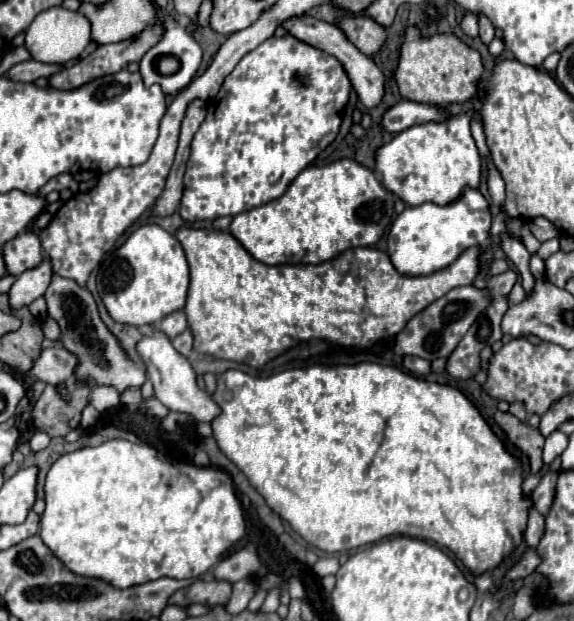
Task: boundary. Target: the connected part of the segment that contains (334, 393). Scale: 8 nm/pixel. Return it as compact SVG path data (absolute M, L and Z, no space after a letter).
M376 363L362 365L342 365L342 367L324 367L314 365L310 369L292 369L282 371L272 377L250 377L242 371L226 371L218 375L218 389L212 395L214 401L222 407L220 417L212 421L214 437L222 453L248 477L250 485L266 499L270 509L278 513L290 527L310 545L326 551L326 553L342 553L350 549L358 549L362 545L376 543L384 537L392 535L408 535L416 539L430 539L438 545L448 547L472 575L482 575L494 571L502 561L506 561L512 551L524 541L524 531L528 523L528 513L532 509L532 495L522 493L522 473L524 465L518 457L514 457L502 439L492 431L486 419L480 415L476 405L458 389L450 385L430 383L426 379L418 379L406 375L400 369L384 367Z

